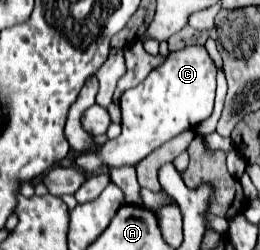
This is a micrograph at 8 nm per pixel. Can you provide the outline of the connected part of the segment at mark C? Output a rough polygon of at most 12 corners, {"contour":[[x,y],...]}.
{"contour":[[171,52],[121,96],[121,134],[75,166],[135,166],[209,118],[215,64]]}

